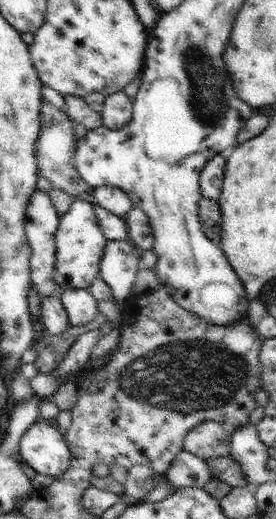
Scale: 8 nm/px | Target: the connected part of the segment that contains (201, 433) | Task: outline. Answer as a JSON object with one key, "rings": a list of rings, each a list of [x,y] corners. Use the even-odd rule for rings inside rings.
{"rings":[[[205,421],[190,430],[183,441],[183,451],[190,452],[199,458],[214,459],[231,454],[233,433],[227,425]]]}

